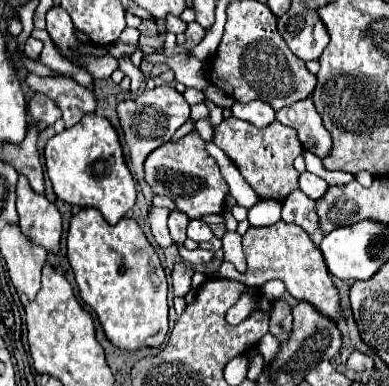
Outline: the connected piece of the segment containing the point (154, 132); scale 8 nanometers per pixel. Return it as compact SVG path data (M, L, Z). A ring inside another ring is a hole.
M164 84L164 86L156 86L152 90L144 90L142 94L138 94L134 100L126 100L118 104L118 118L124 130L124 138L126 144L130 148L130 158L132 158L132 170L134 176L138 178L148 210L152 210L152 198L154 198L154 190L144 182L144 160L148 158L148 154L152 150L156 150L158 146L162 146L164 142L168 142L174 132L190 118L190 106L184 100L184 96L180 92L176 92L172 86Z

